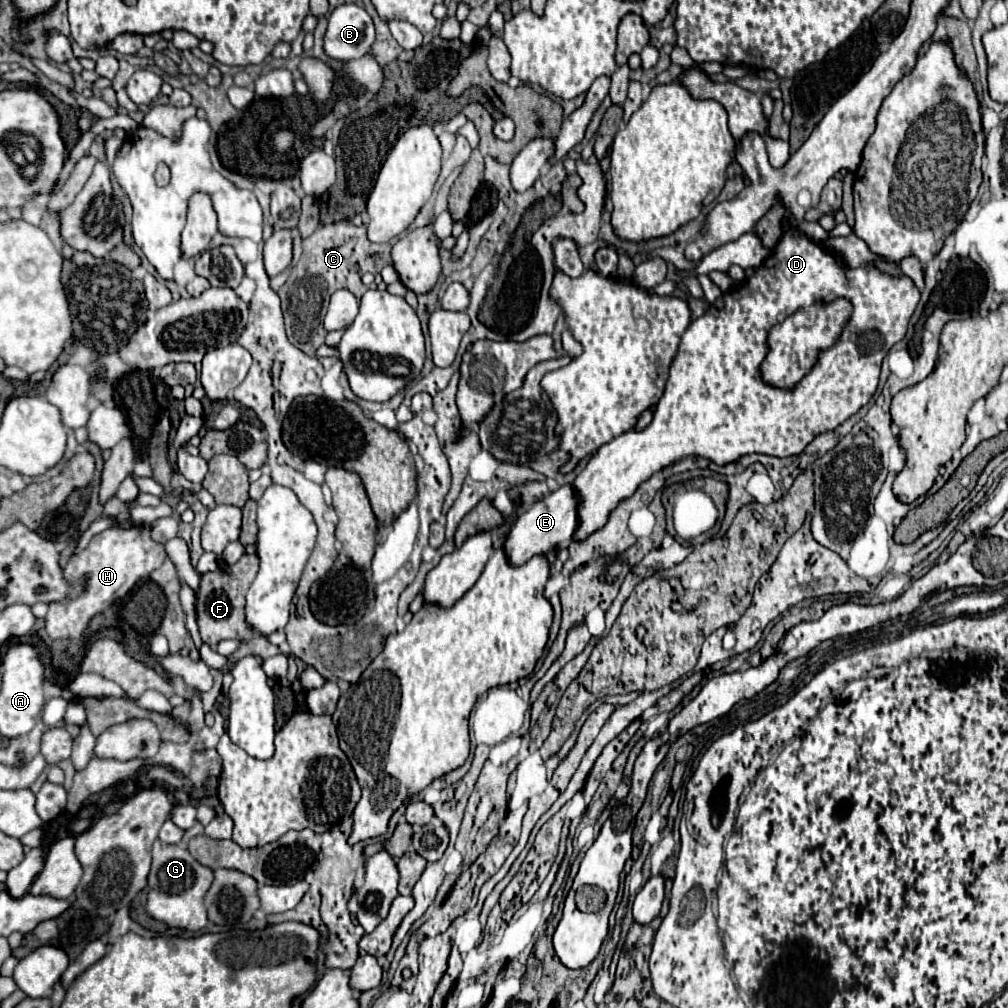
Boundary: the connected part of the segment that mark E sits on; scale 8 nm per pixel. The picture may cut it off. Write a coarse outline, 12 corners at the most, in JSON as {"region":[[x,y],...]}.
{"region":[[564,484],[520,514],[506,538],[510,562],[568,546],[578,496]]}

